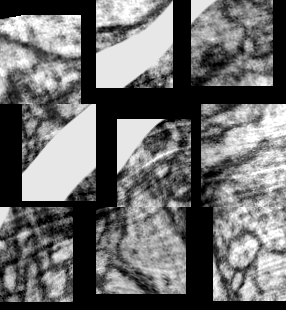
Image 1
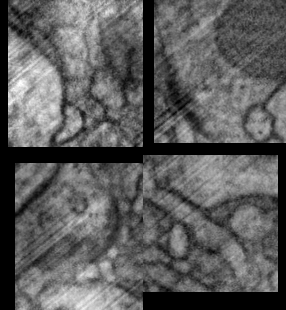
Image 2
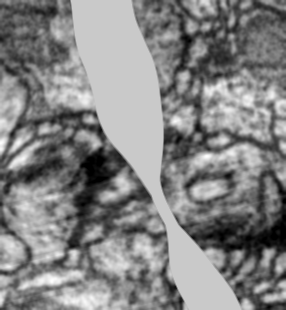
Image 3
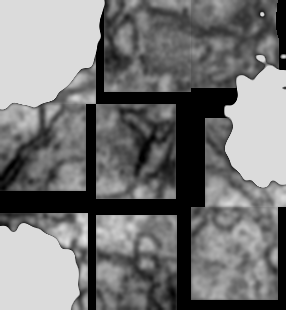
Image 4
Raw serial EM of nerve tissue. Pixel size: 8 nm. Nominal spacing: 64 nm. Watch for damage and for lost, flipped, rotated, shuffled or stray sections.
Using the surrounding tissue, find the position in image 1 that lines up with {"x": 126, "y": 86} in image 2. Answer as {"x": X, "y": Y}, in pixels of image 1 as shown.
{"x": 216, "y": 127}

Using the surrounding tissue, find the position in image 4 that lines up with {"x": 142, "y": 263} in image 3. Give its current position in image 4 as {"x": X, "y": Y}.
{"x": 243, "y": 247}

